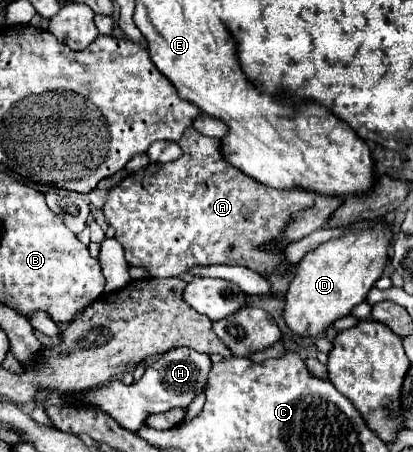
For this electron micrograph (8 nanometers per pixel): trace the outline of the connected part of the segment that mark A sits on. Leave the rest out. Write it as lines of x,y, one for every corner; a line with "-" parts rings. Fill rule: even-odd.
188,127
182,135
182,139
178,141
178,145
182,147
182,157
176,159
176,161
170,161
170,163
150,163
148,167
144,167
142,171
138,173
130,173
128,177
124,177
118,185
114,185
108,193
108,199
104,203
104,217
106,217
106,223
112,225
116,229
116,235
114,239
124,247
126,251
126,261
128,265
132,267
144,267
148,269
148,273
152,277
180,277
182,273
188,273
192,267
196,265
216,265
216,263
224,263
224,265
244,265
256,273
272,273
276,269
288,269
292,271
294,267
288,265
286,261
286,255
284,255
284,249
280,251
266,251
264,245
272,245
272,243
280,243
284,239
284,229
290,221
290,217
298,211
304,211
304,209
310,209
310,205
314,203
314,195
308,193
308,191
302,191
302,189
270,189
254,179
250,179
248,175
244,175
242,171
238,171
236,167
232,167
230,163
224,161
222,153
220,153
220,139
216,137
206,137
202,133
198,133
196,129

